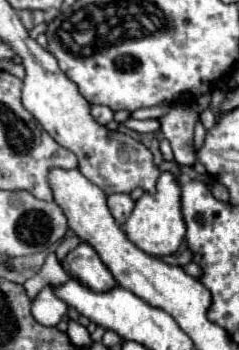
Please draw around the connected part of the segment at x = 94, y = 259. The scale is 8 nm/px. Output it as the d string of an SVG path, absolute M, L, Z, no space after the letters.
M81 242L73 252L67 254L63 268L71 278L81 280L81 284L87 288L93 288L93 292L109 292L109 288L117 286L109 268L101 262L95 248L87 242Z

